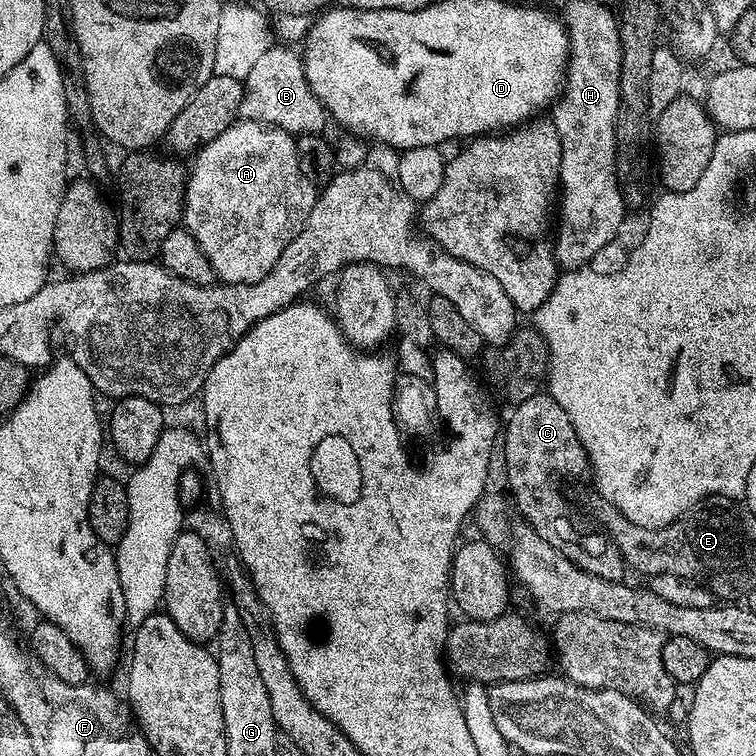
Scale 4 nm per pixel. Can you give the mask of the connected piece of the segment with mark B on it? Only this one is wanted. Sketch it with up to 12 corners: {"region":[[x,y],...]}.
{"region":[[292,46],[242,82],[240,120],[323,133],[326,113]]}

